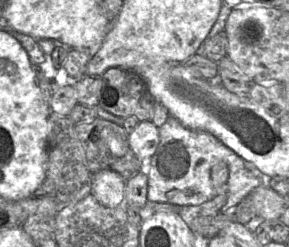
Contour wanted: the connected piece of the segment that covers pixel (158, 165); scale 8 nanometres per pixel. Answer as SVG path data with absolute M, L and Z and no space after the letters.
M169 117L168 120L166 121L166 123L159 128L159 136L160 136L160 142L159 142L159 146L158 146L155 154L148 161L146 161L146 164L149 166L149 172L147 175L147 178L148 178L148 195L147 195L148 201L157 202L157 203L167 203L167 204L171 204L173 206L183 207L183 206L198 206L198 205L201 205L207 201L213 199L217 194L216 194L216 191L215 191L215 188L213 186L212 179L211 179L211 169L216 163L222 161L222 162L227 163L227 166L229 167L229 178L228 178L227 183L223 187L221 187L218 191L218 194L225 193L226 198L227 198L226 204L221 209L221 214L233 213L233 220L234 220L234 210L237 208L237 206L246 197L248 197L257 187L259 187L261 185L269 184L270 176L264 174L264 176L257 177L255 174L252 173L252 171L250 171L247 168L246 161L243 158L241 158L234 150L232 150L230 147L225 145L222 141L220 141L212 133L209 133L207 131L192 130L190 128L183 126L176 118Z

